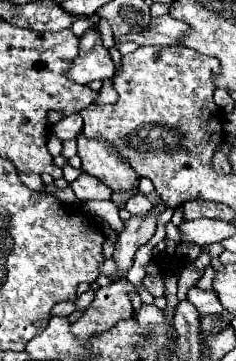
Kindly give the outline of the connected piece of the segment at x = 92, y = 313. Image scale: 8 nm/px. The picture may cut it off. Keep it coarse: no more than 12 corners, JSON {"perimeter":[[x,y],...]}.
{"perimeter":[[131,283],[95,291],[95,301],[71,325],[83,345],[97,331],[129,319]]}

